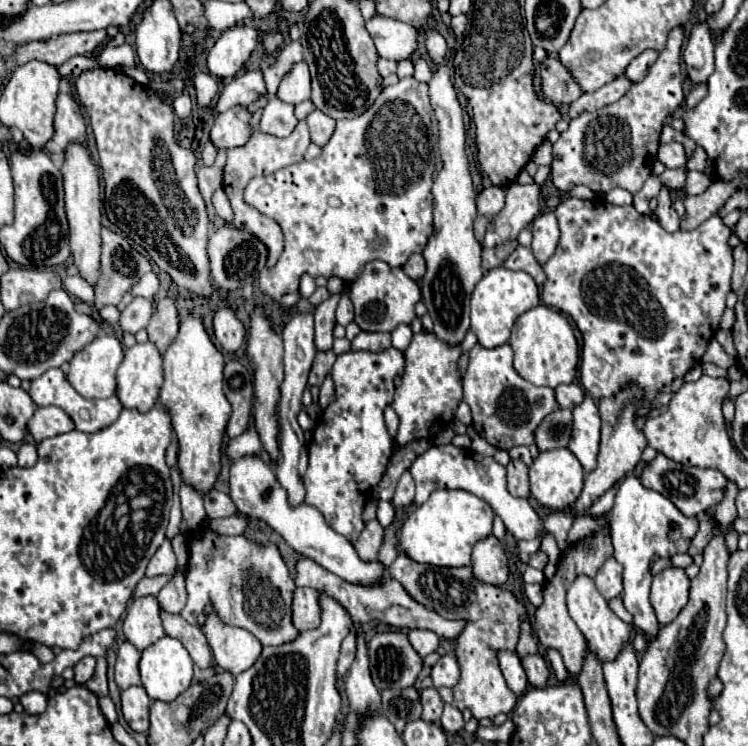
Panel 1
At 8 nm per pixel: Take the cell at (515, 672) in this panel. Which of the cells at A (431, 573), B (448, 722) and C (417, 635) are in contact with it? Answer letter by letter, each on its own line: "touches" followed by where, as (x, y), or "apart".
A: touches (502, 671)
B: apart
C: apart

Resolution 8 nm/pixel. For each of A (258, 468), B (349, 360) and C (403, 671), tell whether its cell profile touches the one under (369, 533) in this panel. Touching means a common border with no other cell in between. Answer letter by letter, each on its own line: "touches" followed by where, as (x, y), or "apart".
A: touches (360, 556)
B: touches (360, 533)
C: apart

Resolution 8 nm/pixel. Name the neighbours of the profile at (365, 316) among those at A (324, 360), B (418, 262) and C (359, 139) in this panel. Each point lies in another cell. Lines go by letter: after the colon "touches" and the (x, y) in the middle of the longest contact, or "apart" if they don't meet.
A: apart
B: touches (408, 275)
C: touches (374, 260)

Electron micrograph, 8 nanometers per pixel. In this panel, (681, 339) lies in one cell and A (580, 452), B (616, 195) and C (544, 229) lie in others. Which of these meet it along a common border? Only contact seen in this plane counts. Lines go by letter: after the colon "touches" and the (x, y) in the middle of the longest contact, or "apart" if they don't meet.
A: touches (591, 397)
B: touches (616, 204)
C: touches (559, 236)

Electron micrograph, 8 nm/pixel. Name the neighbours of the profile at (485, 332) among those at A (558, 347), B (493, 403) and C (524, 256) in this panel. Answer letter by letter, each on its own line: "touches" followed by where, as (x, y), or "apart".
A: touches (518, 317)
B: touches (490, 348)
C: touches (524, 272)

